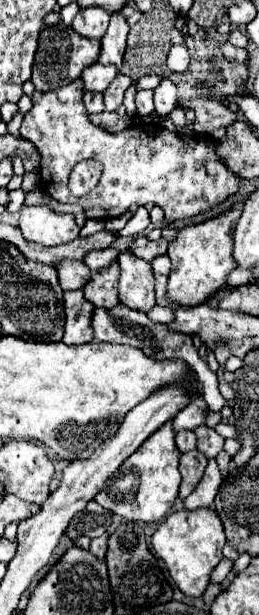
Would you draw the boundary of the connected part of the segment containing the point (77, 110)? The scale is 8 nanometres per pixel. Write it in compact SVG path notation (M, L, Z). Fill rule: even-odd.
M80 79L68 83L66 87L60 87L56 91L48 91L48 93L34 91L32 109L28 113L24 113L24 119L22 119L20 135L24 139L32 141L42 157L40 189L46 191L52 199L56 199L60 203L74 203L74 195L68 191L68 175L76 163L86 161L86 159L100 161L104 165L104 173L102 173L102 179L98 181L96 189L90 191L88 195L80 197L78 203L84 207L86 217L100 219L100 221L120 217L130 207L158 205L160 209L164 209L164 215L166 215L164 221L174 223L174 221L180 221L180 219L186 219L192 215L200 215L200 213L212 209L214 205L220 205L222 201L226 201L230 195L234 195L240 189L240 179L236 177L236 173L232 173L224 165L224 161L220 161L220 157L216 157L216 141L210 135L202 135L202 139L196 139L196 137L184 139L180 133L170 133L162 125L156 125L156 127L132 125L120 133L110 133L88 121L88 111L82 103L82 95L84 95L84 85Z

